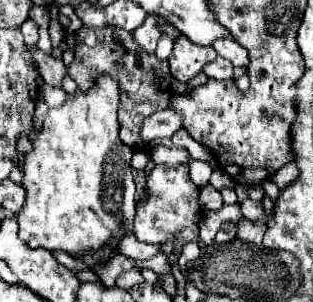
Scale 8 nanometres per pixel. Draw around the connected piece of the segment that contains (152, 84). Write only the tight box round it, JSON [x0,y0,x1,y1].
[68,26,172,150]

